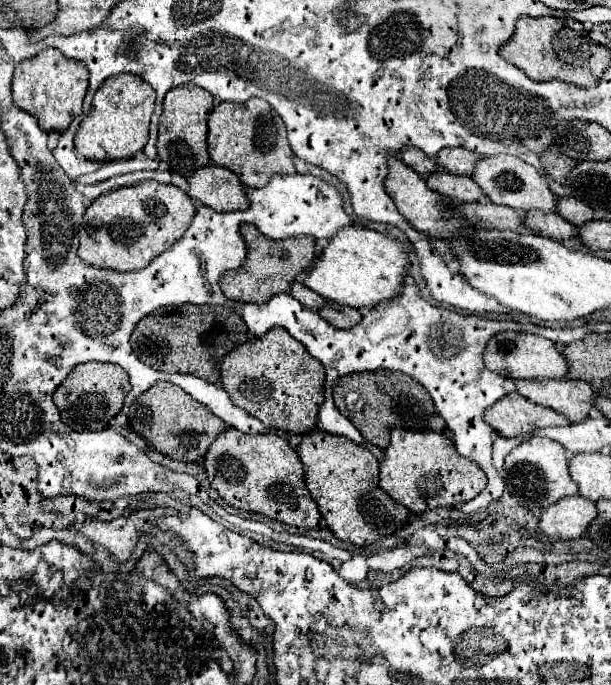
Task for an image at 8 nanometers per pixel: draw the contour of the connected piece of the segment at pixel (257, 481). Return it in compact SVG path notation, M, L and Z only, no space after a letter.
M227 428L207 450L205 470L211 488L233 508L263 514L305 530L315 528L321 520L319 508L305 488L303 462L289 442L277 434L243 434L235 428Z

